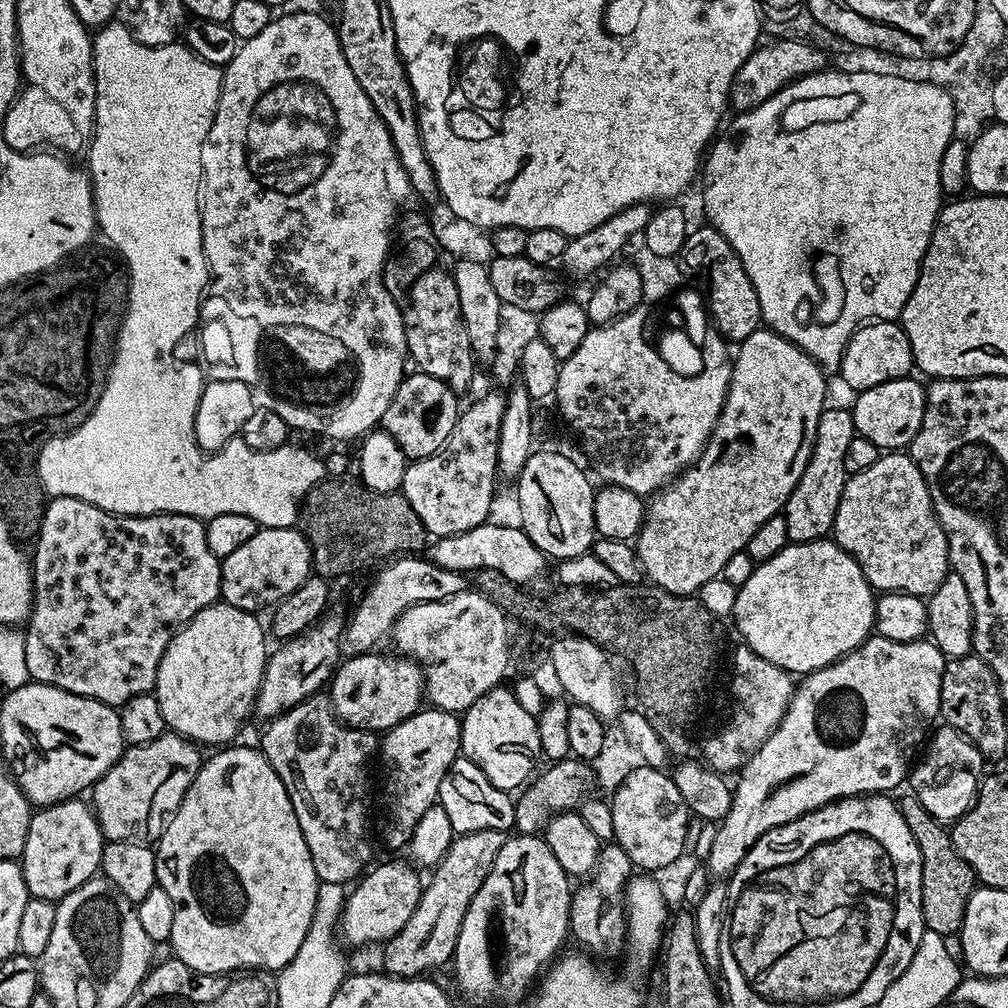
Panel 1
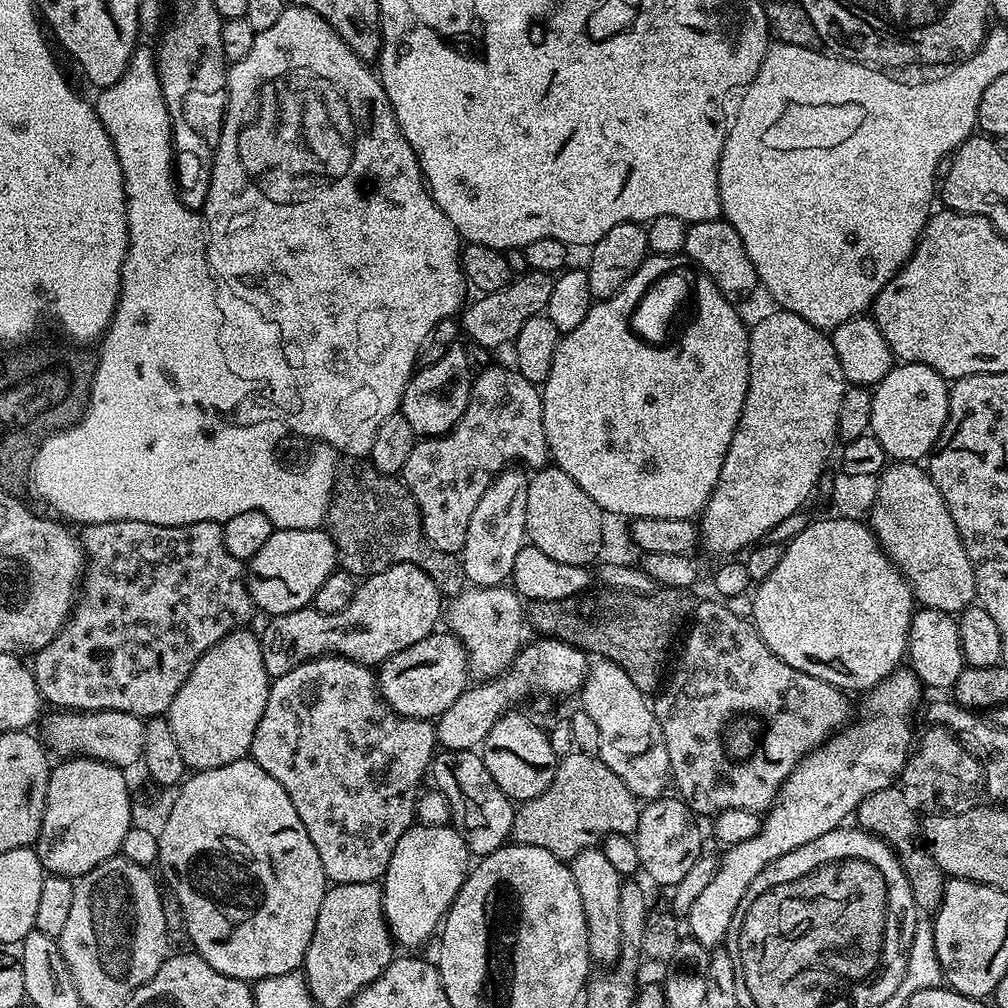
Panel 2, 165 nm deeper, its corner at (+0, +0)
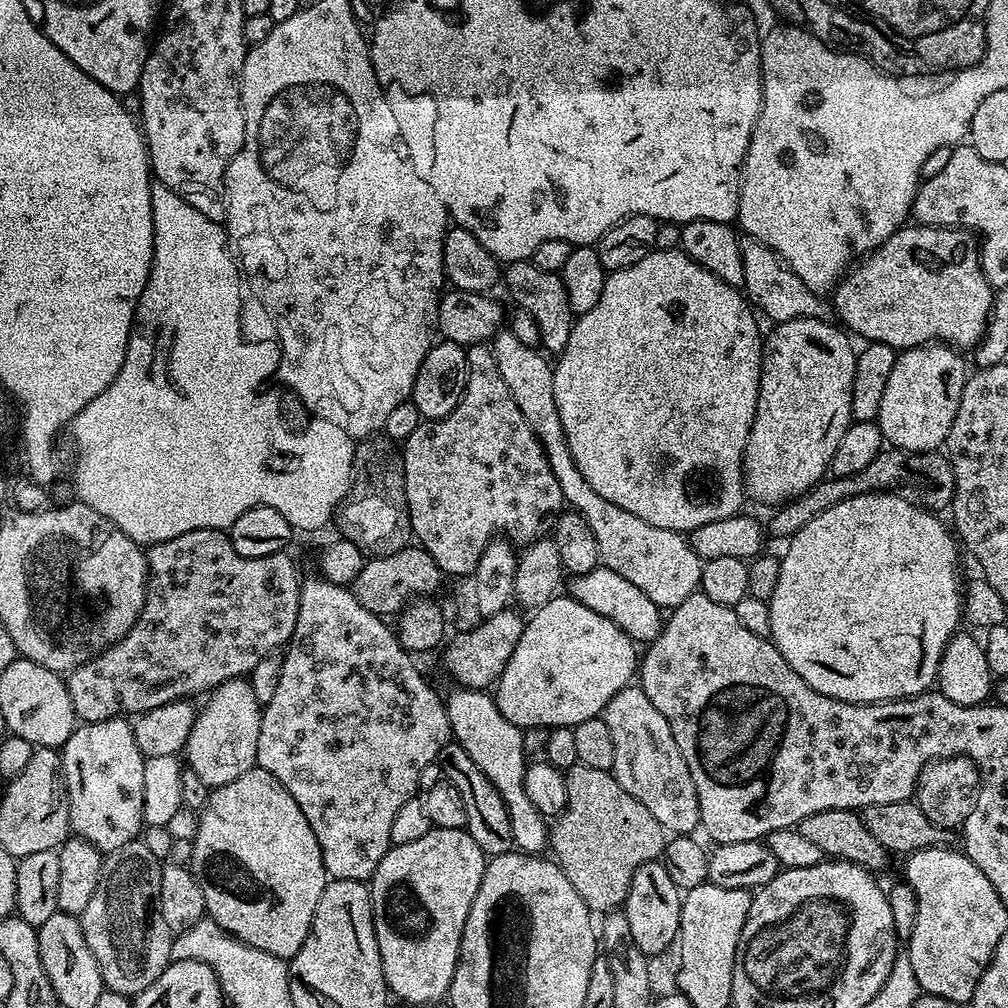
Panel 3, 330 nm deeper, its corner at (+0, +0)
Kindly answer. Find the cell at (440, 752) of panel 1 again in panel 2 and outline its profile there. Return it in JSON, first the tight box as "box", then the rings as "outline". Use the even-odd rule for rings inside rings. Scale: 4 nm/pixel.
{"box":[435,638,589,750],"outline":[[[536,638],[533,644],[525,643],[521,647],[520,653],[512,659],[512,665],[509,666],[507,672],[503,672],[494,680],[476,682],[465,688],[463,694],[458,698],[458,702],[454,702],[454,706],[450,706],[450,710],[446,710],[438,717],[435,726],[439,747],[444,750],[449,748],[475,749],[477,746],[483,745],[490,730],[494,730],[494,722],[498,722],[498,718],[505,712],[520,706],[520,703],[531,692],[545,692],[548,696],[568,696],[571,692],[572,695],[579,693],[584,682],[584,675],[588,673],[589,667],[589,657],[572,644],[551,638]]]}

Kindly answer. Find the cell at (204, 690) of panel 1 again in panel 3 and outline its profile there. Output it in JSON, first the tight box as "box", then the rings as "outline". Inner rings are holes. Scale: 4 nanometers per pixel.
{"box":[186,678,262,789],"outline":[[[237,678],[222,682],[217,688],[211,689],[204,708],[196,713],[196,721],[192,724],[186,757],[188,756],[187,767],[207,786],[208,789],[221,788],[226,782],[234,782],[234,778],[242,778],[254,767],[257,767],[256,755],[258,754],[258,730],[260,729],[260,714],[262,706],[258,698],[254,698],[254,690],[247,679]]]}

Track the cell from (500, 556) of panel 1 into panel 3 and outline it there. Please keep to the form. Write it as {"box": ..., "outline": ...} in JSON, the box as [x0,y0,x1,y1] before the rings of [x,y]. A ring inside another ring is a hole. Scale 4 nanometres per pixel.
{"box":[570,566,665,646],"outline":[[[599,566],[589,573],[573,575],[570,584],[571,581],[570,594],[574,599],[582,602],[582,606],[590,606],[594,614],[610,618],[610,622],[614,622],[637,645],[647,646],[658,638],[665,621],[662,610],[654,602],[650,602],[650,598],[646,598],[646,594],[642,594],[638,586],[622,578],[622,574],[614,574],[614,570]]]}

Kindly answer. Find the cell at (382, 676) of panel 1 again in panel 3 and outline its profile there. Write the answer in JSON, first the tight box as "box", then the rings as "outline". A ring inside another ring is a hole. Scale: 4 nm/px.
{"box":[443,607,526,690],"outline":[[[515,607],[503,608],[498,614],[483,617],[479,621],[481,624],[474,625],[469,632],[460,632],[447,641],[443,649],[444,664],[460,679],[457,681],[463,687],[488,690],[500,679],[502,670],[506,670],[506,662],[510,662],[510,654],[514,654],[514,646],[518,646],[518,638],[522,638],[526,620],[519,614]]]}

